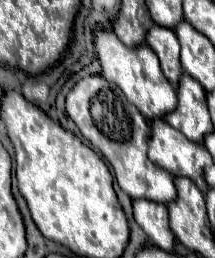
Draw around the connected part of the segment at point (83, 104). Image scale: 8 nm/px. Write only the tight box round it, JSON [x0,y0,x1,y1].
[67,74,175,204]

